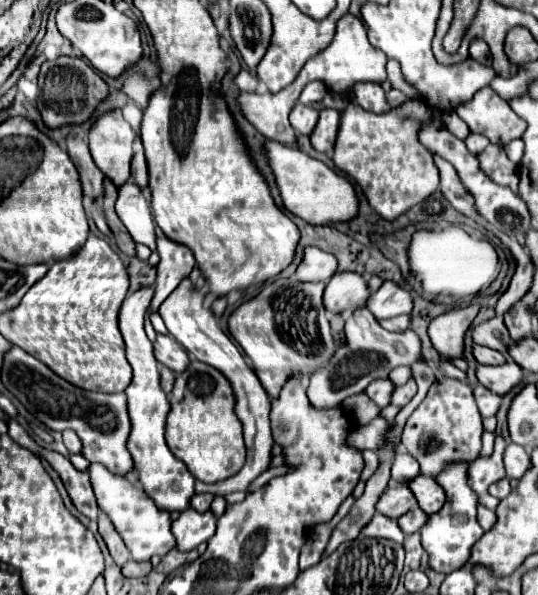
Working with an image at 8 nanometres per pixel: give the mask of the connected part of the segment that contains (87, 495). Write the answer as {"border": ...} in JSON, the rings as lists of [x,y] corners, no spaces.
{"border":[[[40,449],[38,453],[42,459],[46,459],[54,469],[56,473],[60,475],[72,503],[76,505],[76,509],[86,515],[88,519],[96,521],[98,517],[98,507],[96,507],[96,497],[94,497],[94,491],[92,491],[92,485],[90,485],[90,479],[88,479],[88,473],[86,471],[78,471],[68,457],[56,453],[56,451],[50,451],[50,449]]]}

